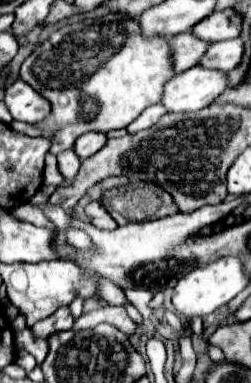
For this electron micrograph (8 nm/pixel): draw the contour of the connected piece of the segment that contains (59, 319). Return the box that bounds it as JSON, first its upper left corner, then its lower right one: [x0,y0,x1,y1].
[32,307,74,337]

